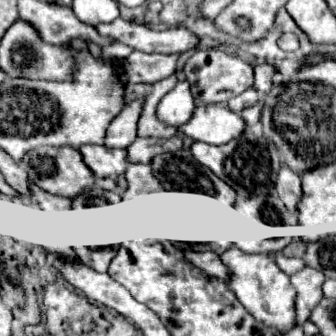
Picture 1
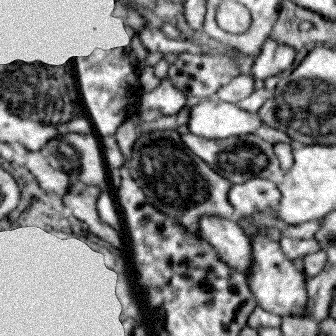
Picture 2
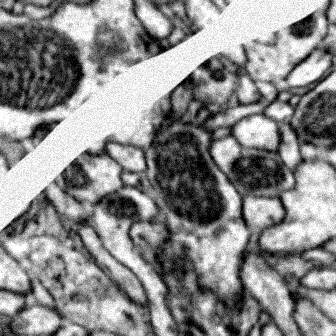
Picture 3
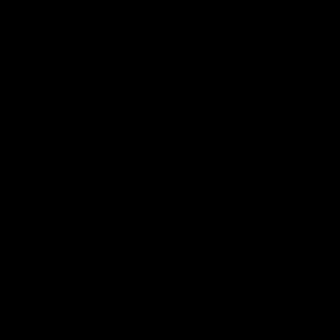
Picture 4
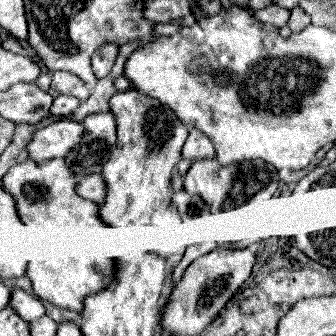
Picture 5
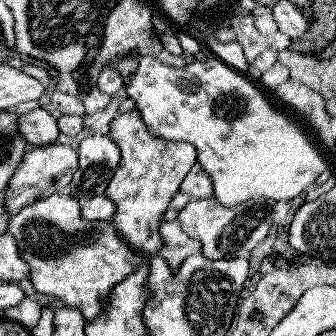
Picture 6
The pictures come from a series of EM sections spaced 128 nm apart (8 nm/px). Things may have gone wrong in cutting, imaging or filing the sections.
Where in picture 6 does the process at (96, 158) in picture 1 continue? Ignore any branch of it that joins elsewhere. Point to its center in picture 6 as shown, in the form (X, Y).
(198, 186)

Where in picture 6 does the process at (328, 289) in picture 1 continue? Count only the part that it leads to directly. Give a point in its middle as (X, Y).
(25, 313)

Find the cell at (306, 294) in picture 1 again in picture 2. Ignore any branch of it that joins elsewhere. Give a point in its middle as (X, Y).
(293, 248)

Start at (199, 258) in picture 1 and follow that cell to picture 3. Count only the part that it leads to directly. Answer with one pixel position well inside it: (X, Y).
(259, 280)

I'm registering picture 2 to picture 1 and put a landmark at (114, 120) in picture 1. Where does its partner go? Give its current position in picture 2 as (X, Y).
(109, 106)

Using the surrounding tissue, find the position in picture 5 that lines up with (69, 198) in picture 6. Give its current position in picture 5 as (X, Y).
(70, 169)

